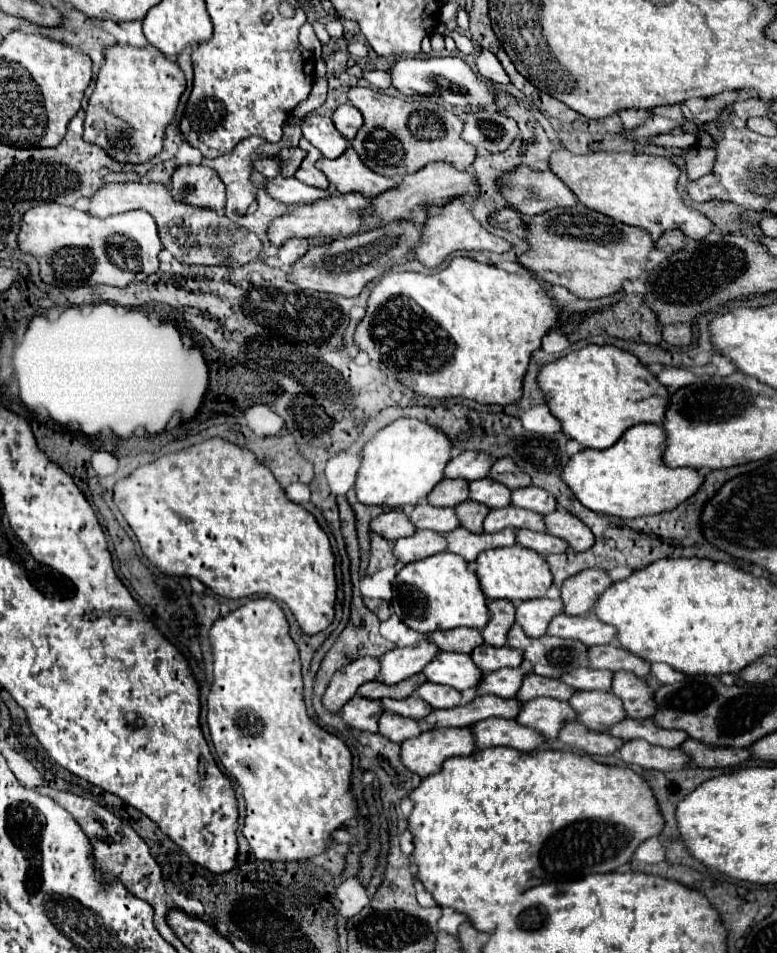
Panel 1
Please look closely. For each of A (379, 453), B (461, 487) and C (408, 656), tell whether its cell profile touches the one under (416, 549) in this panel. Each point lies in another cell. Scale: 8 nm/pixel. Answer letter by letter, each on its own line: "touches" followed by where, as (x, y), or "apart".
A: apart
B: apart
C: apart

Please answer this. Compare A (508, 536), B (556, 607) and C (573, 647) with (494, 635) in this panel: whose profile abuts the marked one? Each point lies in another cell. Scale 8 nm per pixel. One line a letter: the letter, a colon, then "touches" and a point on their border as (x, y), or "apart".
A: apart
B: touches (515, 612)
C: touches (507, 633)

